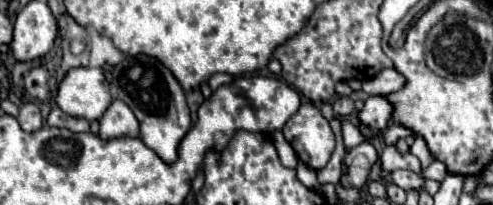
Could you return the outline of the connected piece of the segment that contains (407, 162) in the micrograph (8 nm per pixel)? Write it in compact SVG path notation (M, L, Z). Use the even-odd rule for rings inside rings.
M385 145L383 153L381 153L381 173L379 173L379 177L387 179L393 169L411 169L415 173L421 173L419 159L411 151L401 153L397 149L397 145Z

